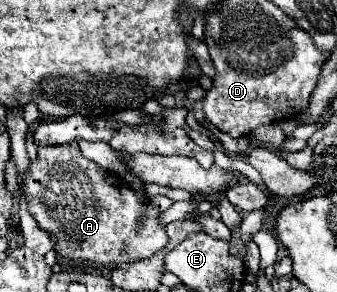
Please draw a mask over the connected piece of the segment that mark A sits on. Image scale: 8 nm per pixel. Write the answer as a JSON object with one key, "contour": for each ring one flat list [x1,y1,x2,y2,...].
{"contour":[[78,142,38,148,38,158,30,164,24,178,24,194,28,198,32,216,38,220,38,226,52,236,54,250,66,260,118,268,150,258,168,244,166,226,160,222,158,212,130,186,126,186,120,176,100,168,92,160,86,160,78,148]]}

